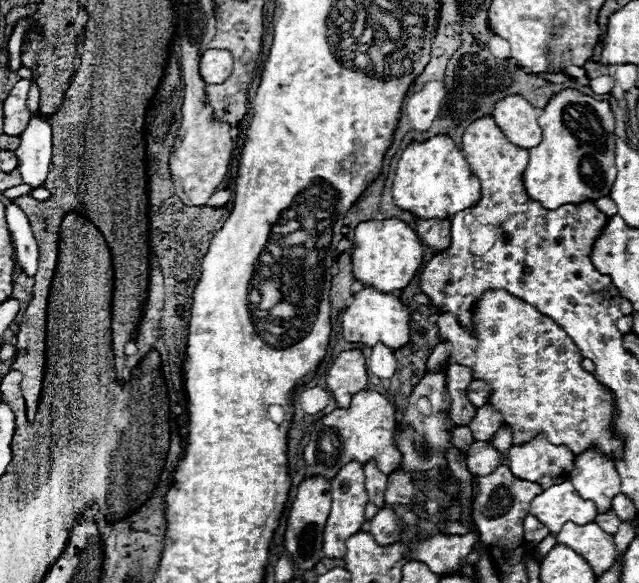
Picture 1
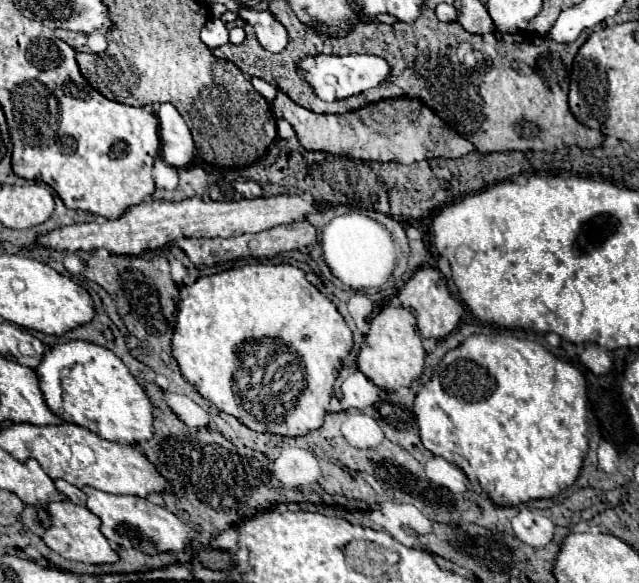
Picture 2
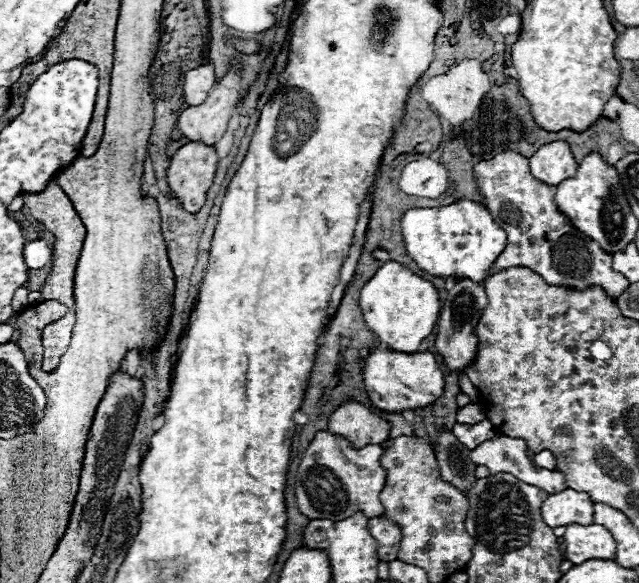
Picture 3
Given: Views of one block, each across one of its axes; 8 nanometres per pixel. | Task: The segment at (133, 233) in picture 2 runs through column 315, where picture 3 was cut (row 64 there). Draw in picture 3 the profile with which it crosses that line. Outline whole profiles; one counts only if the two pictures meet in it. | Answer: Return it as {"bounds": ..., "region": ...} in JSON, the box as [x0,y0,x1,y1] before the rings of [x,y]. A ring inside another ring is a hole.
{"bounds":[184,64,216,106],"region":[[[202,64],[200,68],[194,68],[186,74],[186,82],[184,82],[184,100],[190,106],[198,106],[202,104],[212,86],[216,82],[216,72],[212,64]]]}

